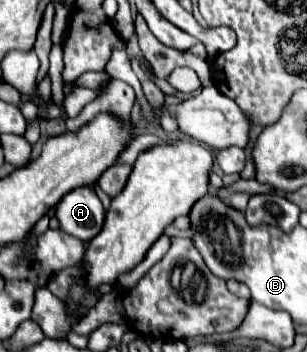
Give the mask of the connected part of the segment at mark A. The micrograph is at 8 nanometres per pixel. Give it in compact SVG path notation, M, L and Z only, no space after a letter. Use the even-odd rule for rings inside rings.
M85 185L69 191L57 203L55 217L65 233L81 241L91 241L103 227L105 207L95 189Z

